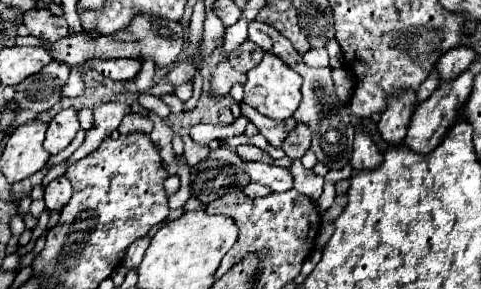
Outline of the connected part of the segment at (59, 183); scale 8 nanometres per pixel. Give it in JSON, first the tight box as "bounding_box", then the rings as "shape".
{"bounding_box":[45,176,71,212],"shape":[[[65,176],[55,178],[47,188],[45,188],[45,204],[47,210],[55,210],[59,212],[71,198],[71,182]]]}

